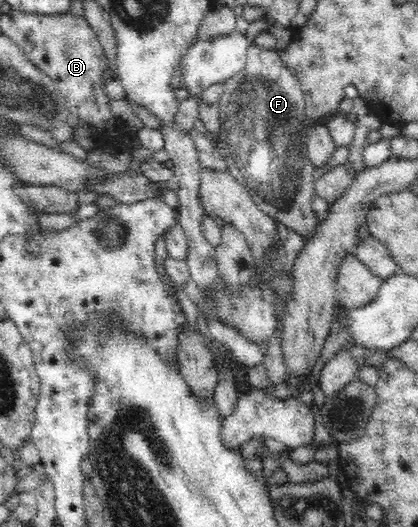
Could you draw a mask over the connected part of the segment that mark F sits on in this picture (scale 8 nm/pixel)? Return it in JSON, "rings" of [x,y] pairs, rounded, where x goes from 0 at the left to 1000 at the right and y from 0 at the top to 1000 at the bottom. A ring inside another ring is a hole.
{"rings":[[[605,80],[591,93],[591,118],[579,137],[533,157],[524,250],[510,258],[507,273],[541,304],[543,323],[565,343],[577,345],[600,368],[603,381],[632,404],[677,423],[737,457],[761,440],[768,421],[756,421],[746,398],[754,345],[746,326],[756,321],[732,290],[737,231],[730,218],[730,192],[715,152],[672,114],[663,93],[622,93]]]}

